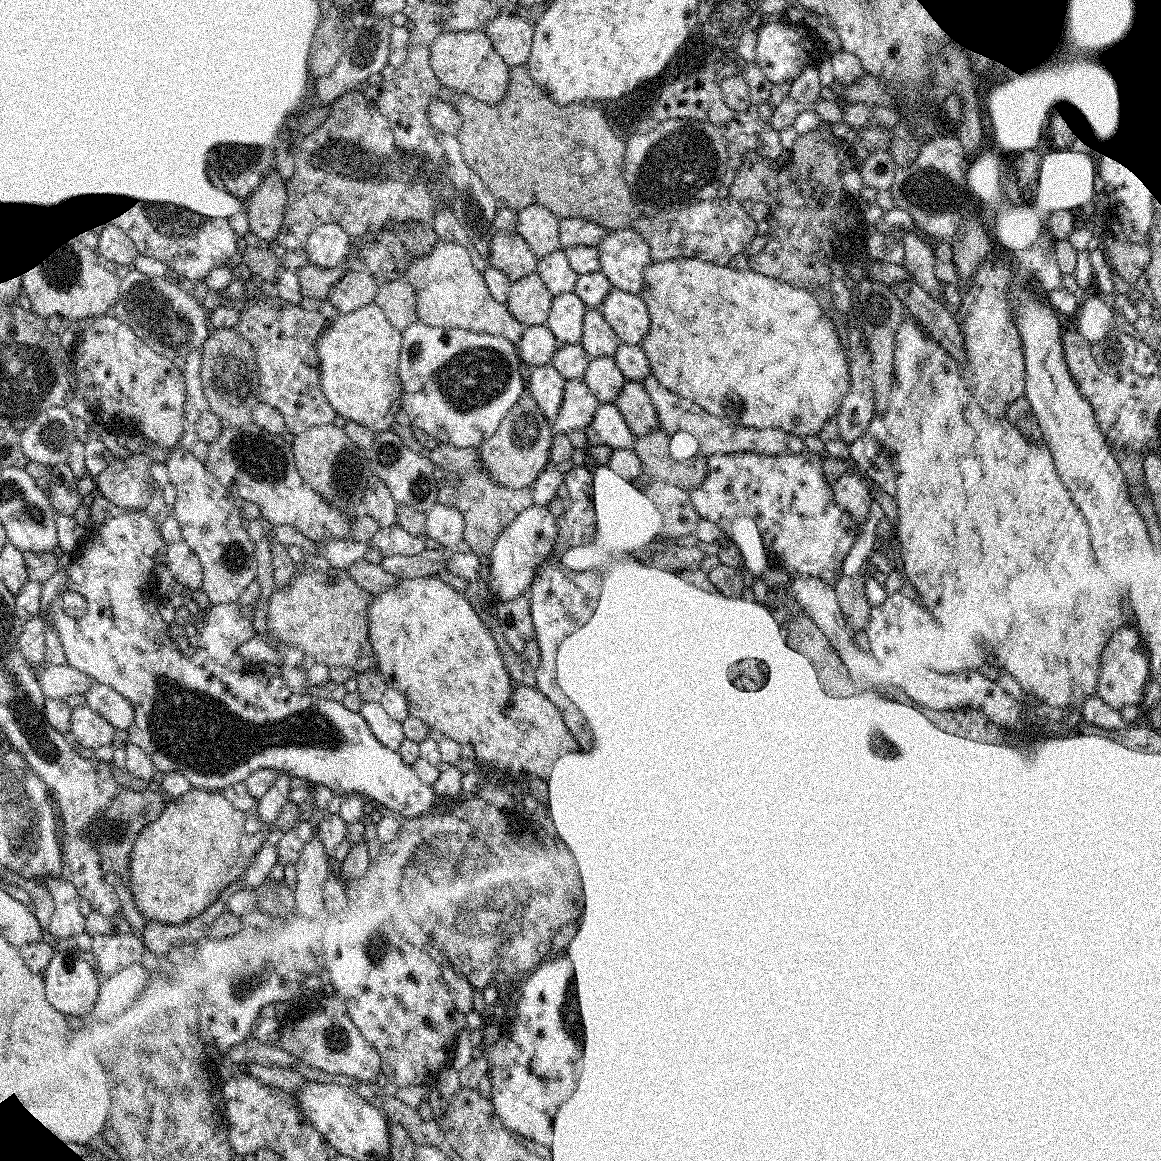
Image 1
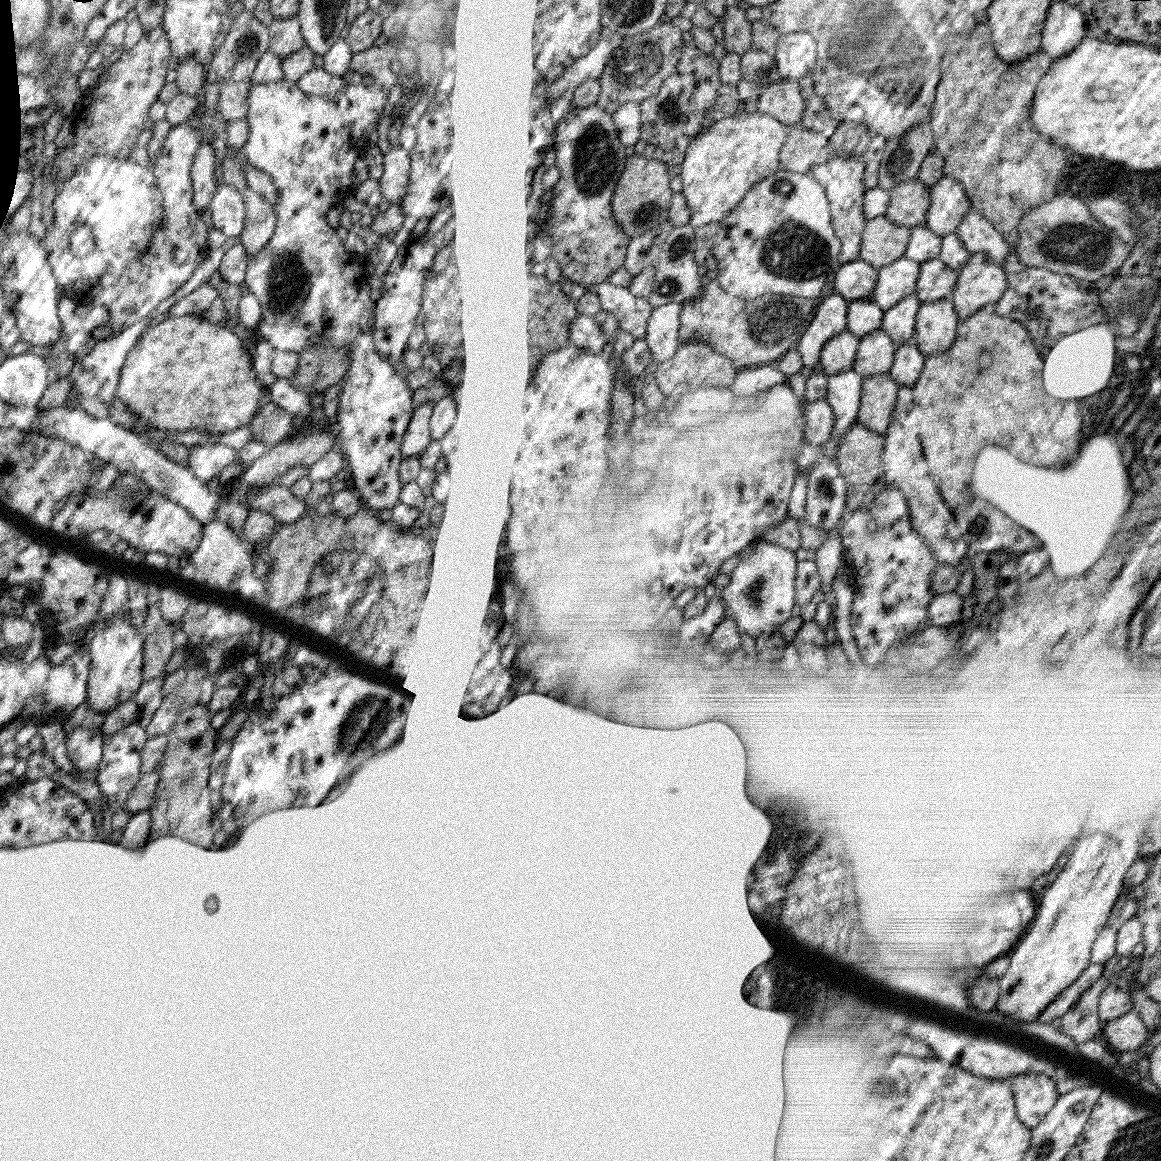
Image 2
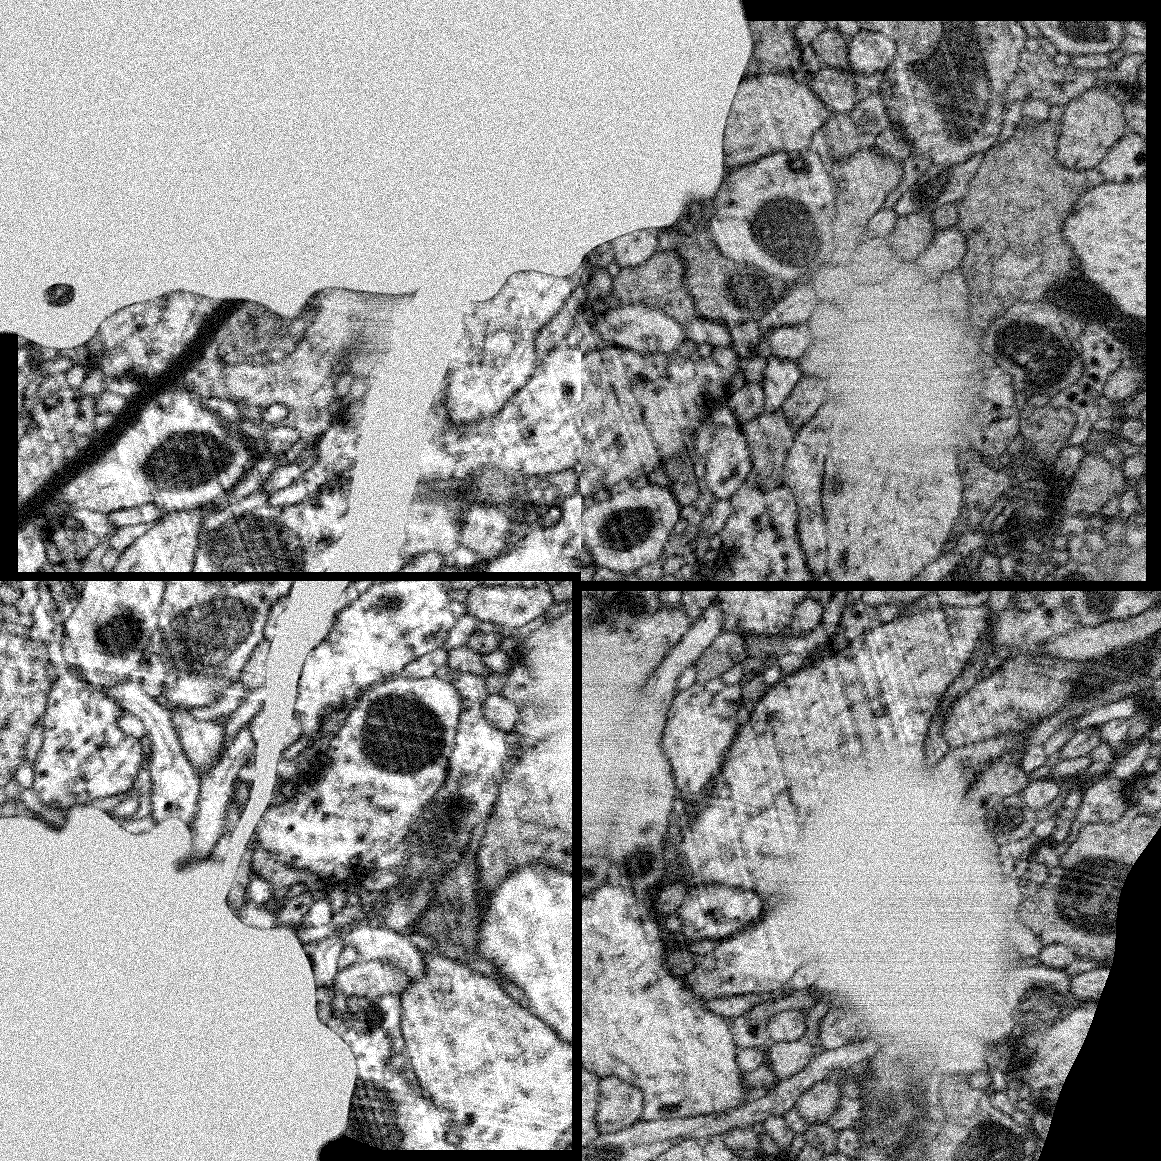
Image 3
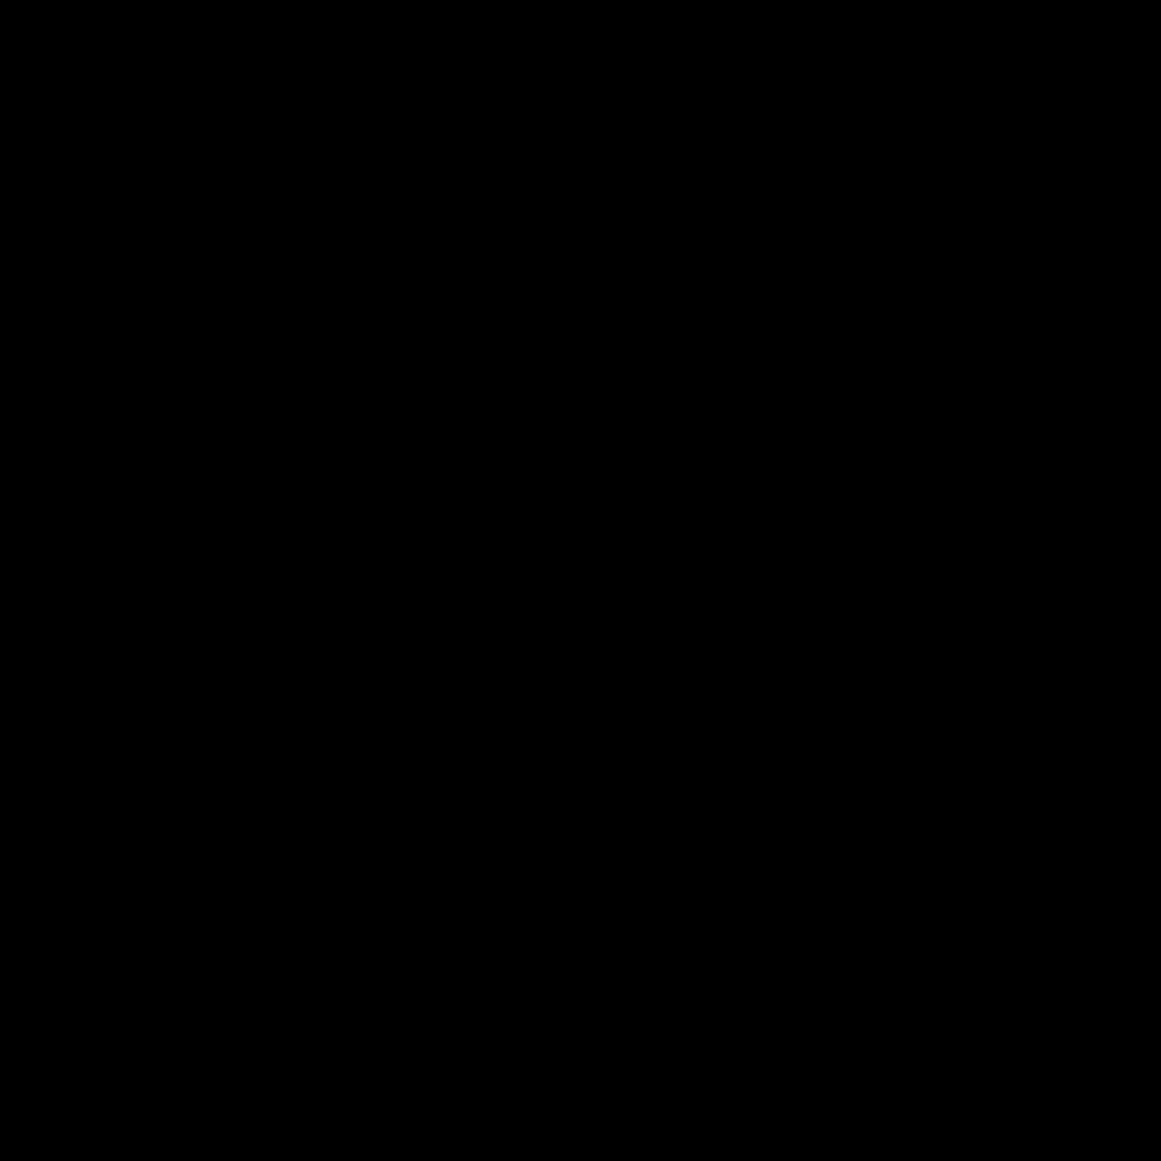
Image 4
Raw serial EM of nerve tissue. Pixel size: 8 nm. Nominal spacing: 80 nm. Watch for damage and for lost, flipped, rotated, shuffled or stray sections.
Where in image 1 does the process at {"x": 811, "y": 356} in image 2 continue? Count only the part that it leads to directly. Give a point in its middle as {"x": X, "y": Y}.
{"x": 547, "y": 385}

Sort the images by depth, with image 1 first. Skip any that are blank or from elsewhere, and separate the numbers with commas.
1, 3, 2

